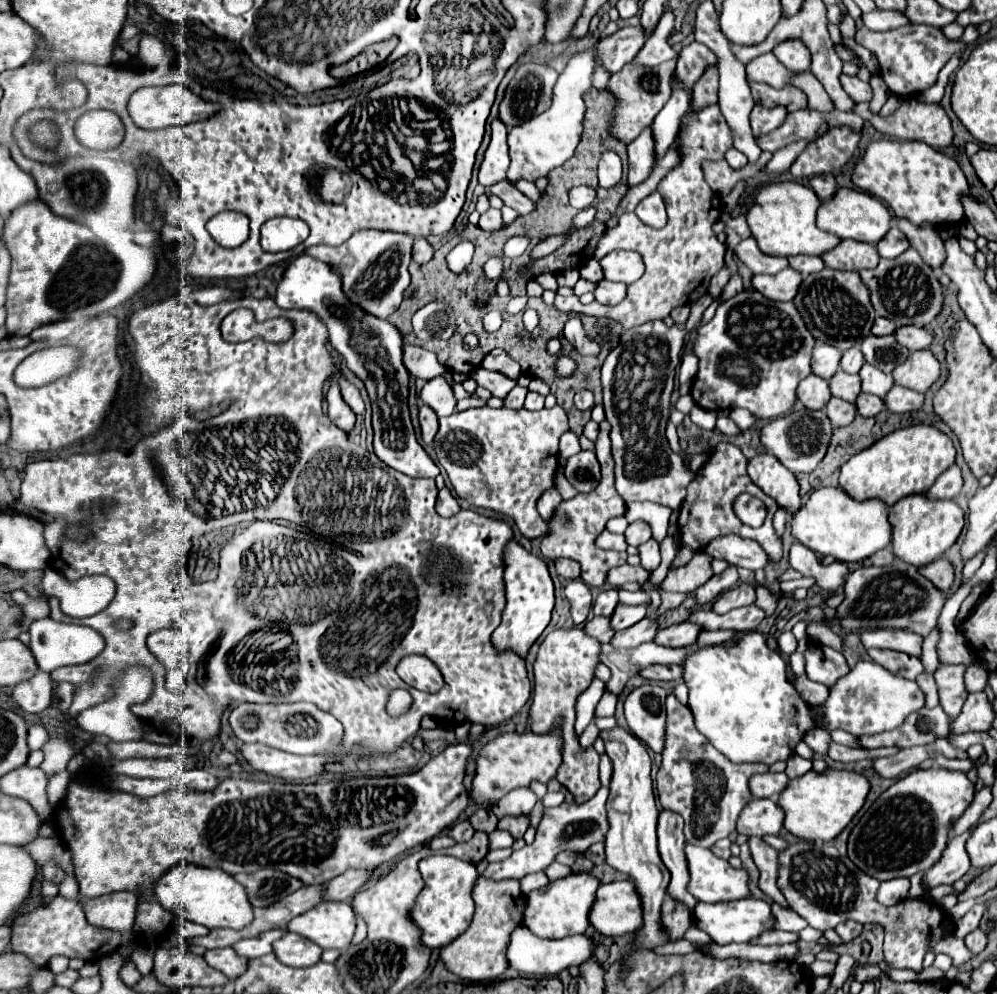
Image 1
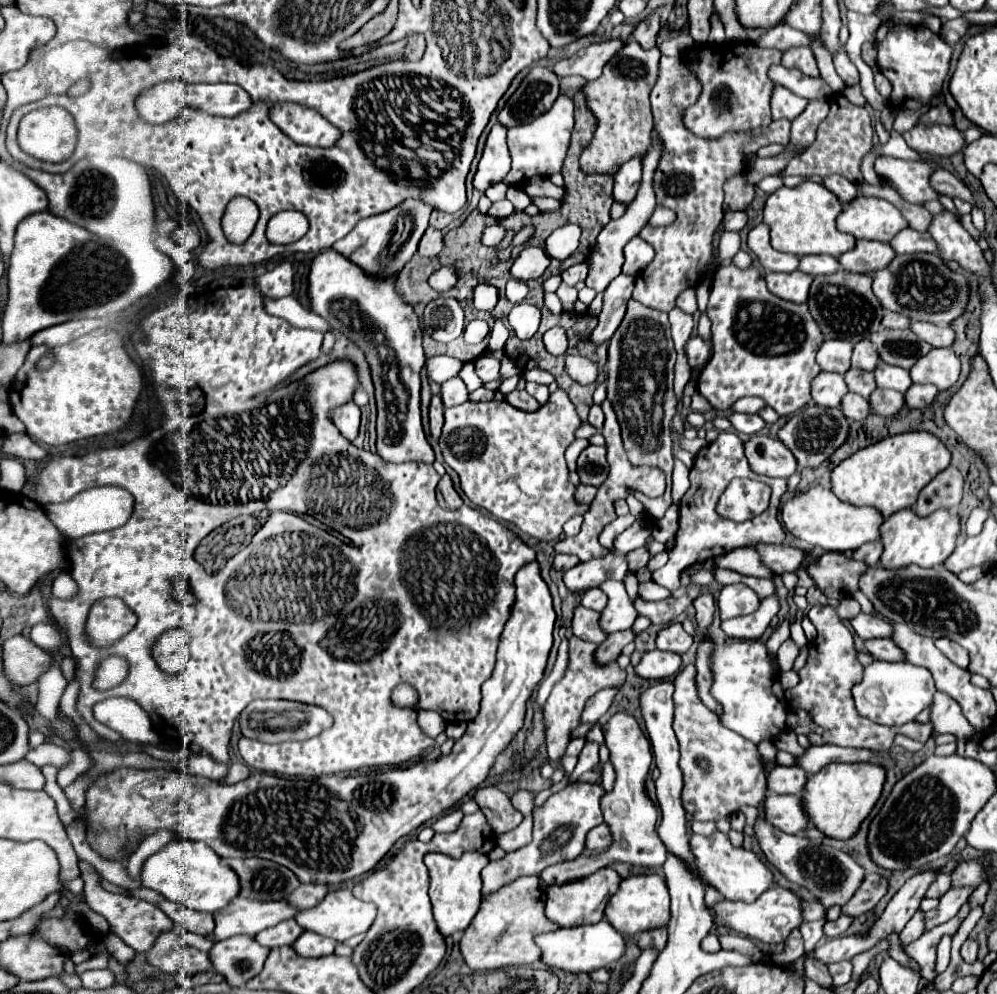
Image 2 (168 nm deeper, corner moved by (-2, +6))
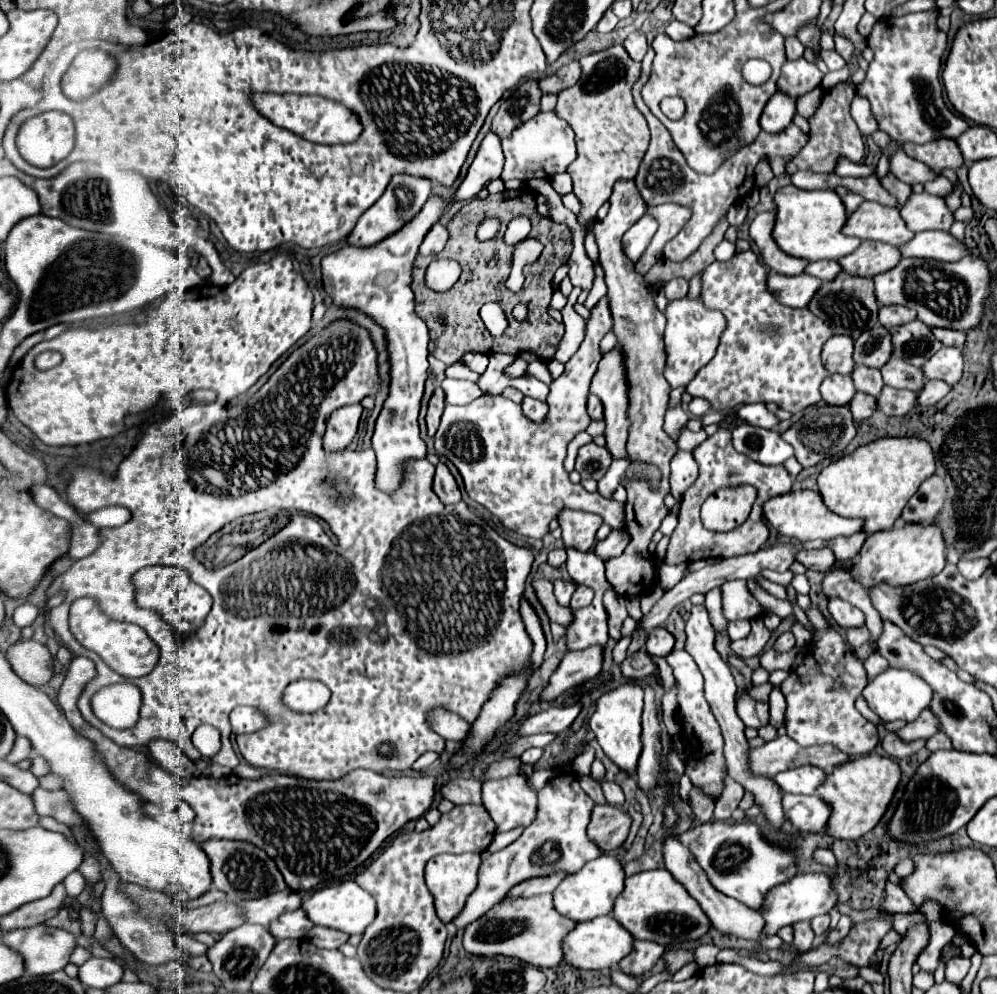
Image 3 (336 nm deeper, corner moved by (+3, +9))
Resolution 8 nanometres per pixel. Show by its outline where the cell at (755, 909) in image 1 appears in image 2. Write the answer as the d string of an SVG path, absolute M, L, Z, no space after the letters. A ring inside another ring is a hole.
M770 887L766 889L756 901L720 901L714 905L714 925L724 927L730 931L736 931L744 937L762 941L762 943L782 943L794 927L800 927L802 923L802 911L800 911L800 899L782 887Z

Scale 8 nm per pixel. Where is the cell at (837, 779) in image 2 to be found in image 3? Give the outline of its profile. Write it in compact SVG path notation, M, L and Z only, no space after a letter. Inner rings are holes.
M875 752L867 756L859 756L837 766L825 784L817 790L817 794L831 804L831 818L827 822L827 834L843 840L857 840L869 830L873 830L883 818L897 786L901 782L901 768L897 760L889 756L879 756Z

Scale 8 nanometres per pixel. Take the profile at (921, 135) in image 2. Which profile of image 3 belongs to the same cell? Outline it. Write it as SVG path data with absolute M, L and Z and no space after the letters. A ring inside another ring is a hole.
M949 138L933 140L929 144L903 144L903 150L911 158L927 164L935 174L941 174L945 168L959 170L965 164L955 140Z

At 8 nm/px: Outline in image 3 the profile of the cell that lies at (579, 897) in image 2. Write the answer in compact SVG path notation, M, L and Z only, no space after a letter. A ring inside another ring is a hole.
M603 854L597 860L585 864L579 872L563 878L563 882L553 892L555 908L557 908L557 912L561 912L563 916L567 916L575 922L589 922L597 916L609 914L613 910L615 898L623 890L623 880L625 880L625 872L623 872L621 862L615 856Z

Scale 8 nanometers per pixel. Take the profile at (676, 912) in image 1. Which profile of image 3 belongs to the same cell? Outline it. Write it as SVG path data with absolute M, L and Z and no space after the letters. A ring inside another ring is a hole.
M635 940L635 950L625 960L619 962L619 968L633 978L643 978L647 972L651 972L651 968L663 956L663 950L665 946L661 944Z

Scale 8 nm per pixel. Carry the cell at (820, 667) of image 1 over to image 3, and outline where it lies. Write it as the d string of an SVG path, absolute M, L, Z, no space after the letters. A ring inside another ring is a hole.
M807 610L807 618L815 626L815 638L807 648L805 662L795 668L781 684L781 692L787 700L787 736L791 736L801 746L833 744L851 758L869 754L879 744L877 726L855 708L859 692L863 692L867 686L865 668L853 656L849 644L845 644L845 640L829 626L819 610Z

